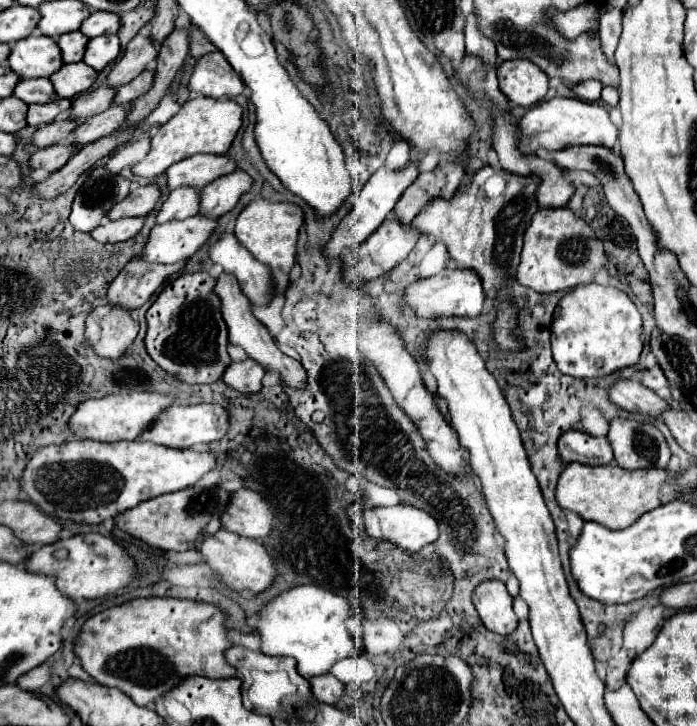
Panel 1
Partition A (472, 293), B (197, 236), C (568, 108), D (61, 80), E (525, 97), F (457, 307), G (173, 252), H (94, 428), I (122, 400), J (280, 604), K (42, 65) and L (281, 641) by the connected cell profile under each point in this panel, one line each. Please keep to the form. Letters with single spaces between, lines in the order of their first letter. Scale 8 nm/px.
A F
B G
C
D
E
H I
J L
K

